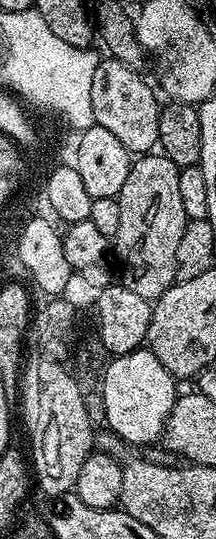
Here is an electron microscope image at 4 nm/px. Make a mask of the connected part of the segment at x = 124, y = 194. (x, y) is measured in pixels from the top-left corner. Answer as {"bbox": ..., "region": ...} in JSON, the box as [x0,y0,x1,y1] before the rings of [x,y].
{"bbox":[115,152,187,303],"region":[[[160,152],[138,156],[129,166],[127,183],[123,183],[116,196],[119,231],[115,238],[115,261],[119,266],[119,283],[151,303],[177,281],[175,255],[187,220],[179,195],[180,174],[181,169]]]}

